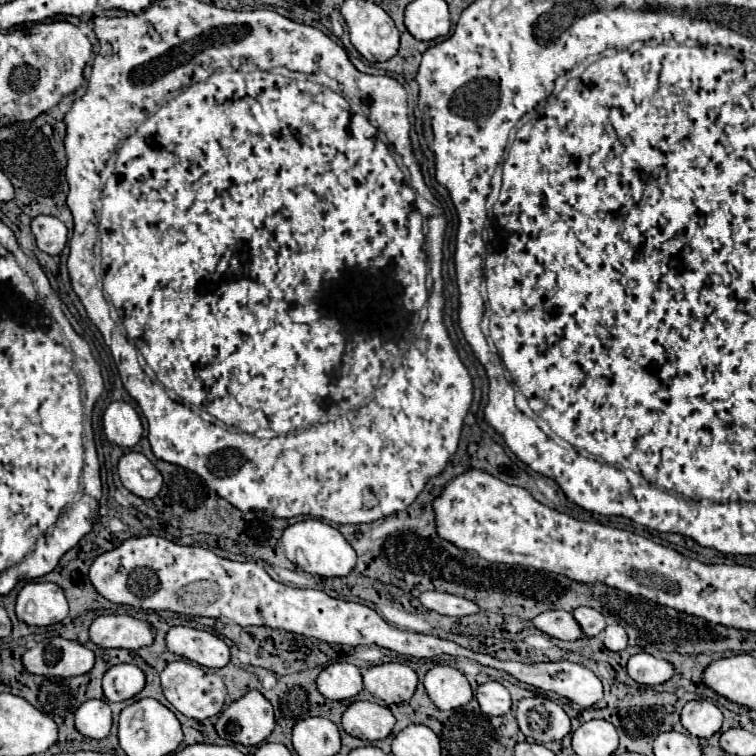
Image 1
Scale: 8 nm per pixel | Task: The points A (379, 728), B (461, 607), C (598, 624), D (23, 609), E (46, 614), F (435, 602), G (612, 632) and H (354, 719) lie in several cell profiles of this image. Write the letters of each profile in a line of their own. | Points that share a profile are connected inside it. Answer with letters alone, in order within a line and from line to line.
A H
B F
C
D E
G

